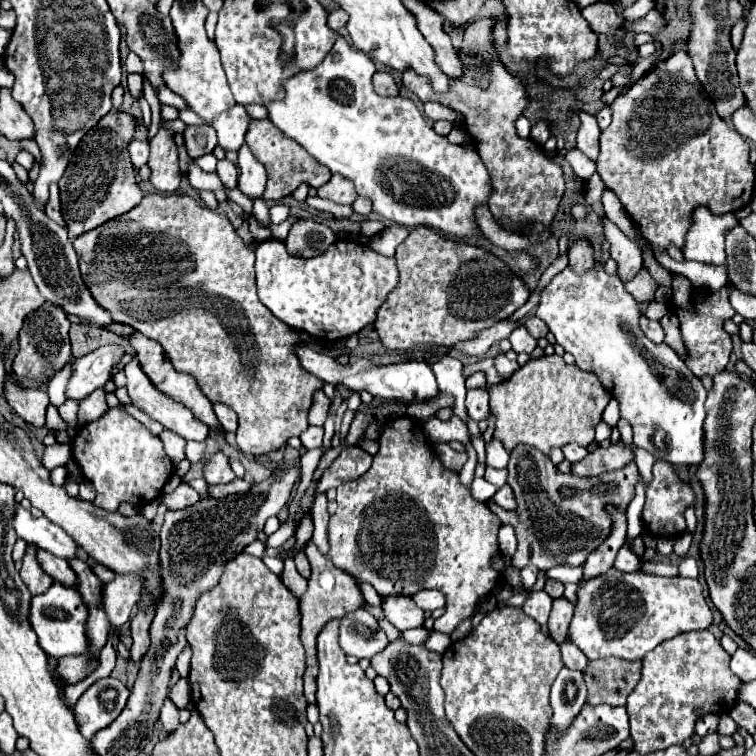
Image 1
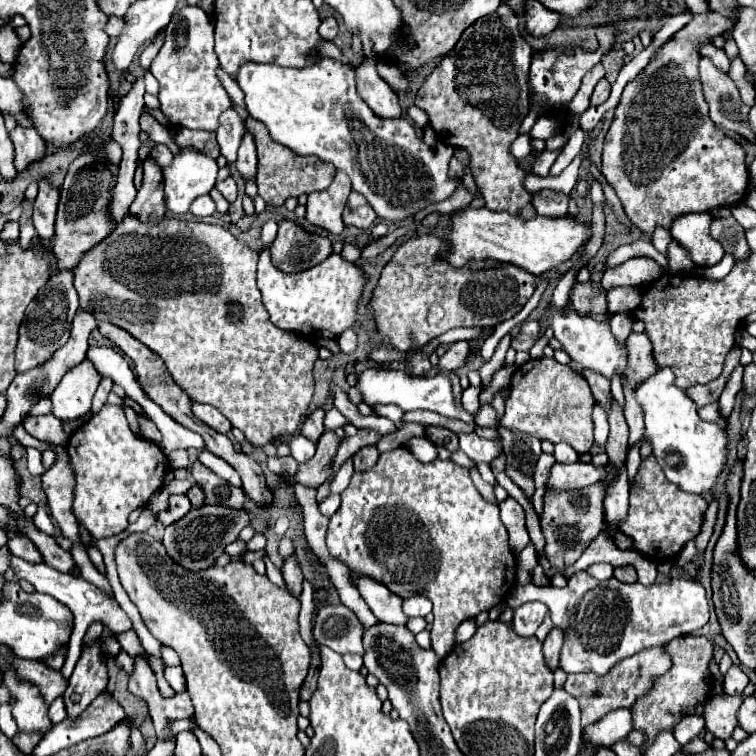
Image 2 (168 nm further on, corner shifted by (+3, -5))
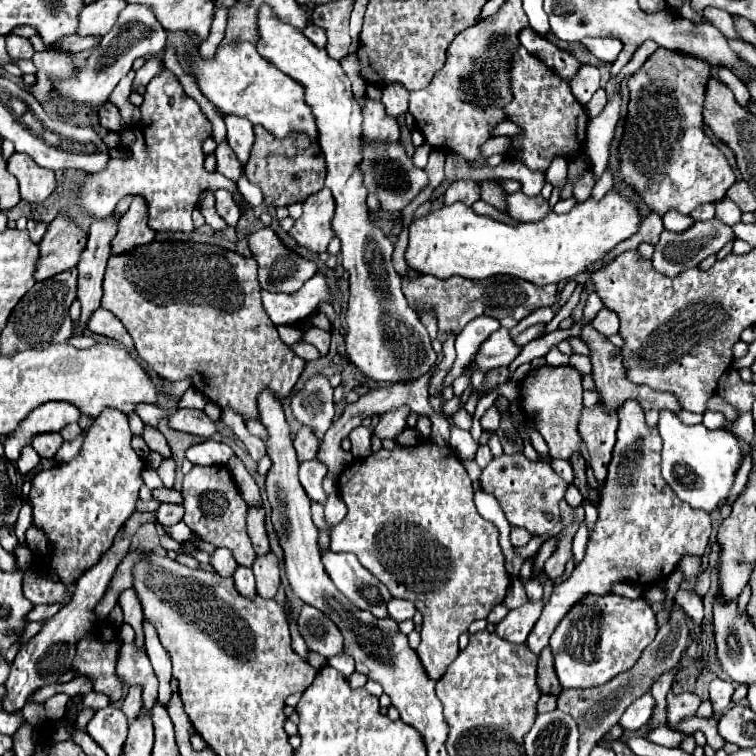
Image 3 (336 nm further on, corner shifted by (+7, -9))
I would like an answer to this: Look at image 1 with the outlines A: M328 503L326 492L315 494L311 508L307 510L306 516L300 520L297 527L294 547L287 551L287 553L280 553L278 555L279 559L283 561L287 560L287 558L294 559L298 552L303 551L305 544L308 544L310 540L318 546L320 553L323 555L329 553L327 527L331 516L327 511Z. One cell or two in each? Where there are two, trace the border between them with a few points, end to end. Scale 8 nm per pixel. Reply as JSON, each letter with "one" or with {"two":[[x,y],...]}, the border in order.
{"A":{"two":[[310,509],[313,525],[311,539]]}}

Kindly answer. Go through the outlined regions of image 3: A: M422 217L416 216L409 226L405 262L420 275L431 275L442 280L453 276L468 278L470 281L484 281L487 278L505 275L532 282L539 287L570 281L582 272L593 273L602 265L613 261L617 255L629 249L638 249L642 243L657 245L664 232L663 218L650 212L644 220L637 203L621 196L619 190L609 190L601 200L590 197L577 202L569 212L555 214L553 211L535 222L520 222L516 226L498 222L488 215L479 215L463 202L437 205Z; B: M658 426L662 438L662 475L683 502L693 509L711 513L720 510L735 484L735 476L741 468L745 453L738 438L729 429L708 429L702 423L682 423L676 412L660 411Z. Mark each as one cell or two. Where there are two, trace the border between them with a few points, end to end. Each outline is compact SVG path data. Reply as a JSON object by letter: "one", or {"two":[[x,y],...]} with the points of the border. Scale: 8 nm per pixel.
{"A":{"two":[[642,220],[639,229],[635,233],[621,241],[599,261],[592,264],[587,271]]},"B":"one"}

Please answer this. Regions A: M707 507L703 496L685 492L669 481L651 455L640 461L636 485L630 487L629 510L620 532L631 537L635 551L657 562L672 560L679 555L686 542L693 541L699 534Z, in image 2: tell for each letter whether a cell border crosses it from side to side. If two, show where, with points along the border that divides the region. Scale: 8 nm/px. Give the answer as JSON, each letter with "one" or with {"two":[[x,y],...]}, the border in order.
{"A":"one"}

